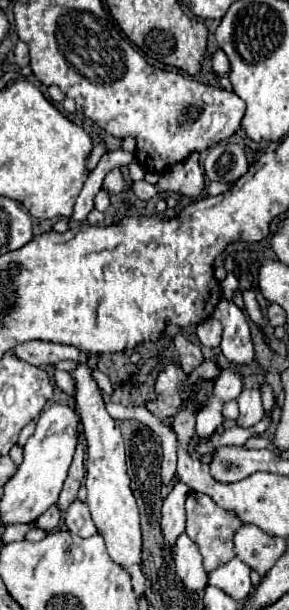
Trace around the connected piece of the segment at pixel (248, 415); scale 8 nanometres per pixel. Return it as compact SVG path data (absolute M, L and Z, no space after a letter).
M243 390L237 402L239 402L239 412L241 412L237 418L239 426L249 428L263 418L263 404L261 404L259 390Z

